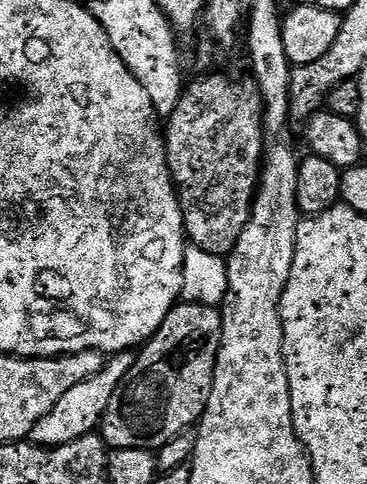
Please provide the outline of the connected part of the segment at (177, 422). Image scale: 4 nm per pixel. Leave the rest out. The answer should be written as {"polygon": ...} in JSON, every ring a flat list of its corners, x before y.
{"polygon":[[179,302,162,321,152,338,139,348,136,364,120,383,110,405,100,422,99,434,112,449,146,449,153,453,162,445,174,441,174,437,191,432,199,424,208,404,214,385,214,371,218,361,218,349,222,345,224,316,220,307]]}

